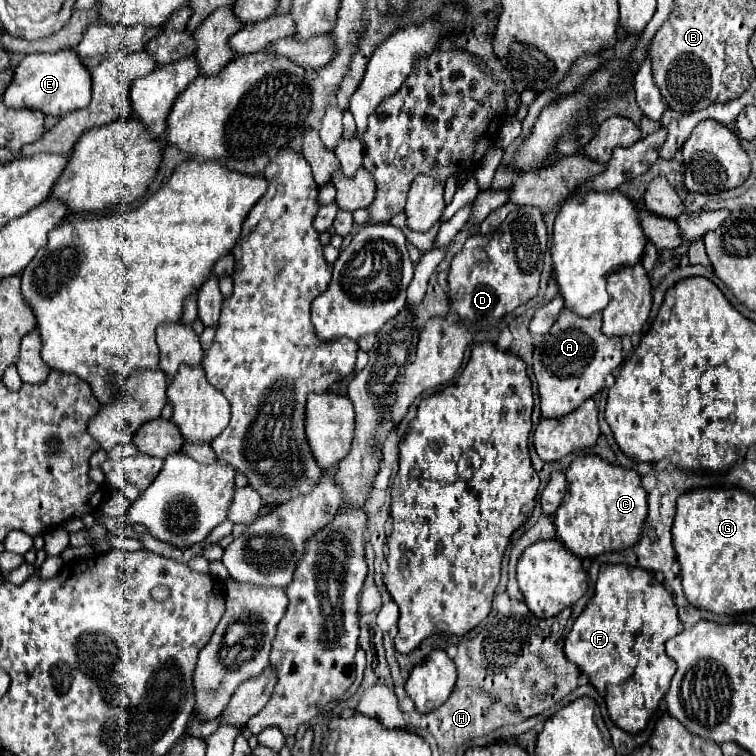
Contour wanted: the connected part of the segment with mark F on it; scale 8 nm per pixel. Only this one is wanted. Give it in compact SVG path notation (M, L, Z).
M605 565L599 571L595 595L575 619L563 651L565 657L589 677L599 695L603 695L611 721L627 733L641 733L659 707L659 701L669 691L669 681L675 675L675 663L665 653L665 641L677 635L679 627L673 595L653 577L653 573L627 565Z

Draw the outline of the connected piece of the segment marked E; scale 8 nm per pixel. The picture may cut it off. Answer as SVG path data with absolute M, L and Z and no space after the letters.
M65 47L55 53L27 55L17 65L13 81L9 83L3 95L3 101L9 107L15 107L15 109L31 107L31 109L43 111L45 115L59 115L59 117L75 109L83 109L89 103L89 99L91 99L91 73L81 63L73 47Z

